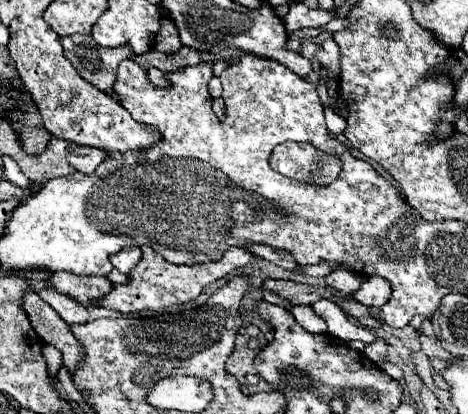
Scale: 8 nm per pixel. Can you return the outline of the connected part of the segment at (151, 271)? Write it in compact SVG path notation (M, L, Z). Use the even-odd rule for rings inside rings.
M142 246L142 260L140 264L130 272L130 282L126 286L114 286L114 290L100 300L100 306L120 310L120 312L140 312L140 310L162 310L168 306L178 306L190 300L196 300L202 288L214 280L220 280L228 276L230 272L236 272L244 268L250 260L252 254L244 248L228 248L224 252L224 258L218 262L208 262L202 266L176 266L164 260L158 252L154 252L148 246Z

